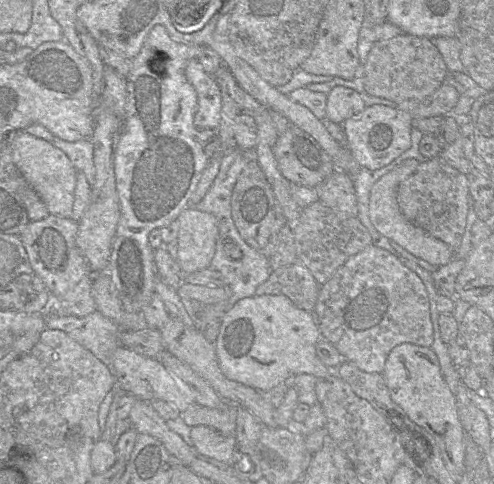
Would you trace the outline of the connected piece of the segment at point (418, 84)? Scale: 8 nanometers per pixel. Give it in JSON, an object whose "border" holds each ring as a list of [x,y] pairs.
{"border":[[[402,33],[376,42],[361,66],[368,94],[396,102],[396,109],[410,111],[444,82],[448,74],[445,62],[431,39]]]}

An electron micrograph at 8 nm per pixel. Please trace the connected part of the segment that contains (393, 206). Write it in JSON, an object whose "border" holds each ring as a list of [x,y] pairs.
{"border":[[[408,159],[376,181],[370,191],[369,218],[381,235],[394,241],[413,256],[440,267],[454,258],[454,251],[445,242],[408,221],[402,214],[397,202],[397,190],[400,183],[412,175],[419,164],[418,160]]]}

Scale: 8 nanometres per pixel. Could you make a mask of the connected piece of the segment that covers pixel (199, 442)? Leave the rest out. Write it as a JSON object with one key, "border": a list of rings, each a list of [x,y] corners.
{"border":[[[197,425],[191,427],[190,438],[200,455],[231,463],[236,449],[235,436],[227,436],[211,427]]]}

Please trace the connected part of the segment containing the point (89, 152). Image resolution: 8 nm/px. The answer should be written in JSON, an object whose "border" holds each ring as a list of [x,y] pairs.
{"border":[[[57,137],[50,142],[68,156],[76,170],[85,174],[92,188],[95,182],[94,146],[92,140],[81,139],[71,142]]]}

